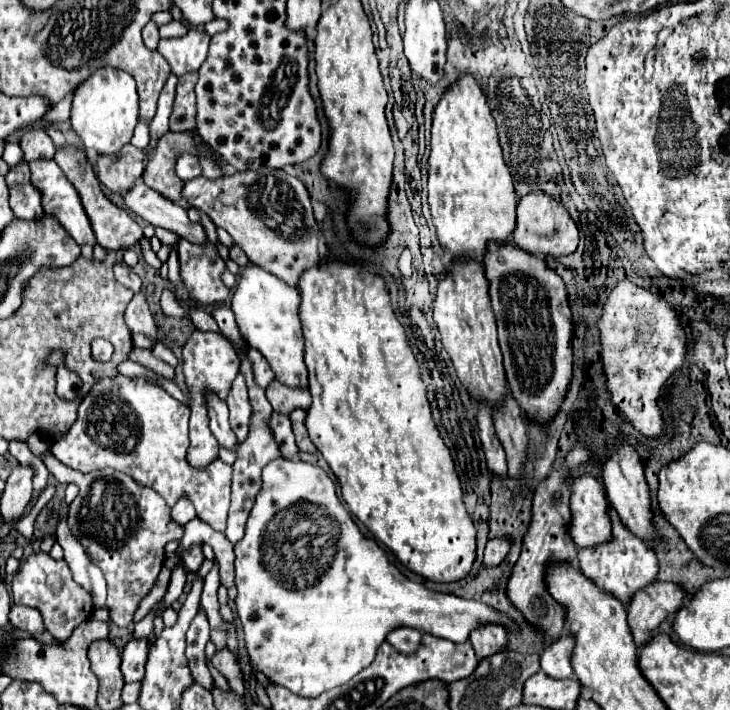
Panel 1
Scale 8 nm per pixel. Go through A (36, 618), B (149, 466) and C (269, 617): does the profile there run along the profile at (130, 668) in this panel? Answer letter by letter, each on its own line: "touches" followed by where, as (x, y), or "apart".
A: apart
B: apart
C: apart

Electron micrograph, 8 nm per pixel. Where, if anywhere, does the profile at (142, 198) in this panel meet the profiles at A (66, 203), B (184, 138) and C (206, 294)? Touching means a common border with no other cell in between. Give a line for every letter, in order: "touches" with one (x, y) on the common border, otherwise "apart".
A: apart
B: touches (163, 195)
C: touches (193, 242)

